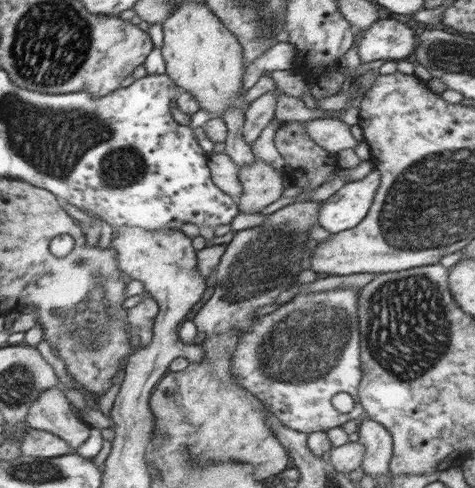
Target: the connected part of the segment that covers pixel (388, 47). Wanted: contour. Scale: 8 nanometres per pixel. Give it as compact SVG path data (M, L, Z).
M376 19L356 41L362 67L378 59L402 59L412 53L414 33L396 19Z

